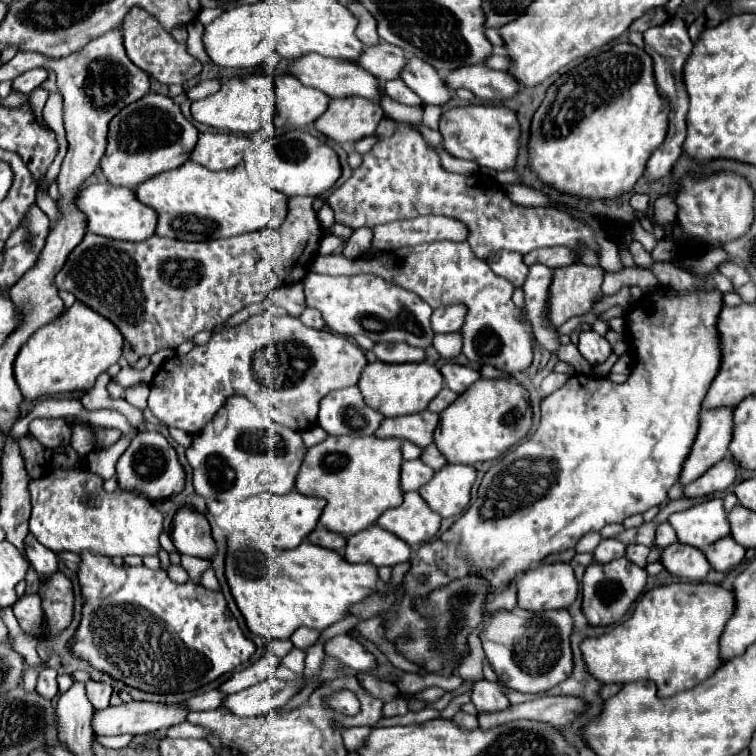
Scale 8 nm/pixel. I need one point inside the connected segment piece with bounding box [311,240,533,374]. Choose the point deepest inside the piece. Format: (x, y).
(495, 331)

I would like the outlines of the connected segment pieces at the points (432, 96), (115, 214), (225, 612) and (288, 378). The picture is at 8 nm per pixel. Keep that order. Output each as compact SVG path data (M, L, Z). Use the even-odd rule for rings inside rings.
M411 56L403 66L399 78L423 100L423 104L443 106L449 100L449 90L443 78L421 58Z
M105 182L105 184L91 184L81 188L81 210L85 210L89 218L89 232L105 238L141 242L155 234L157 212L147 204L139 202L135 192L125 186L113 186Z
M83 552L77 568L77 580L83 596L81 622L69 642L75 658L89 662L95 670L125 682L131 688L157 694L191 692L225 672L245 664L255 644L241 632L221 590L207 590L203 584L173 582L165 570L149 570L147 566L115 566L111 558Z
M265 310L257 316L251 316L239 326L217 330L207 344L193 348L189 354L173 356L163 362L149 384L149 410L167 426L181 428L187 434L195 436L203 430L207 422L213 420L227 398L241 394L251 400L261 410L261 414L273 418L275 422L291 426L293 430L307 430L317 422L315 418L321 398L333 390L355 386L365 364L367 360L363 350L357 348L349 338L327 330L313 330L307 328L299 318L277 316L271 310Z

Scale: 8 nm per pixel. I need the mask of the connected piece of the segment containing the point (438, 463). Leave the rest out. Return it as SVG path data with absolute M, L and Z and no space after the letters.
M431 444L431 446L427 446L427 448L423 450L421 460L423 460L425 464L429 464L433 470L439 470L439 468L443 468L443 466L447 464L447 458L439 452L439 448L437 448L435 444Z

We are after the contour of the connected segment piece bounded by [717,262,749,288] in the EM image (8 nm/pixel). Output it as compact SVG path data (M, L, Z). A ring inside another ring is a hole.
M723 262L717 270L719 270L721 274L725 274L725 276L733 282L735 288L749 282L749 274L747 274L739 264L735 264L735 262Z

